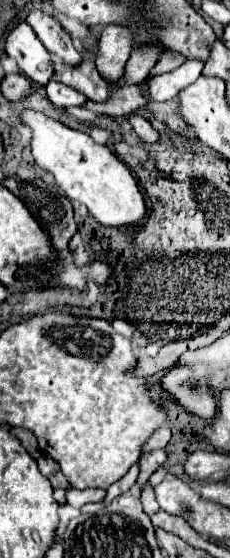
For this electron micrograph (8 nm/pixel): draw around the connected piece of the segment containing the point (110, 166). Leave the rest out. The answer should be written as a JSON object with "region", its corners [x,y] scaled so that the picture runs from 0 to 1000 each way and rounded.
{"region":[[[104,197],[87,219],[139,233],[130,265],[157,294],[183,305],[217,308],[287,351],[365,366],[435,401],[548,405],[626,391],[635,366],[600,337],[600,323],[574,315],[548,294],[461,262],[417,258],[383,240],[313,233],[157,197]]]}

